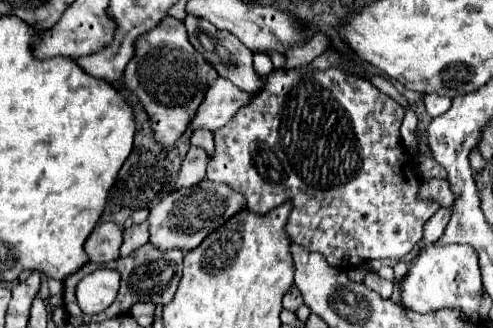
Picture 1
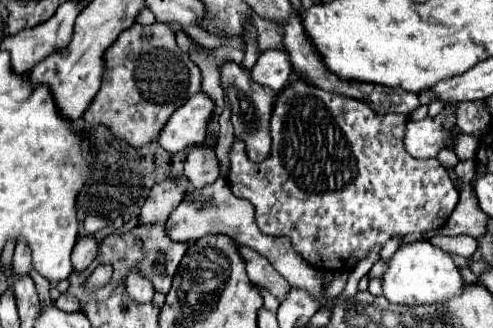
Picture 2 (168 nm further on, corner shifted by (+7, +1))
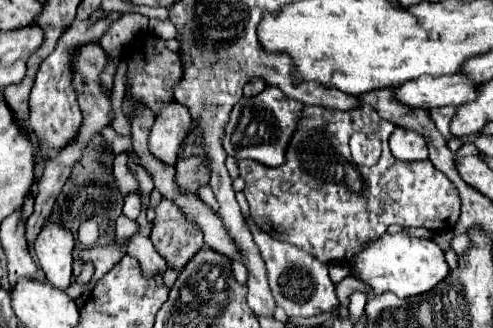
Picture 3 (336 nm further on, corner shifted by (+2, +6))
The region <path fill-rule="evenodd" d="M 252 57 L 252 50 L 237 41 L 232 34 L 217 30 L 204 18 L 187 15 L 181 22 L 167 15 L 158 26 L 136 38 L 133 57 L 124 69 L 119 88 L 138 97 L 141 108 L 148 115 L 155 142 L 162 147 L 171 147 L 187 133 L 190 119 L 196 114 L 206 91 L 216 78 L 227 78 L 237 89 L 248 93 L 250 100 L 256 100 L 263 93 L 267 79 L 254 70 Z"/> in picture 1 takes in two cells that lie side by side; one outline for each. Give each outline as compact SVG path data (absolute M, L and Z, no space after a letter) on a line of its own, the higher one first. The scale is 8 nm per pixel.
M167 15L158 26L136 38L133 57L124 69L119 88L138 97L148 115L155 142L171 147L187 133L190 119L216 78L219 78L216 69L190 44L183 22Z
M187 15L183 24L190 44L197 50L197 53L201 54L201 58L204 58L205 62L216 69L219 77L227 78L232 82L232 85L237 86L237 89L248 93L250 100L256 100L259 94L263 93L267 79L254 70L252 50L249 50L242 42L237 41L237 38L233 37L232 34L217 30L212 23L204 18Z

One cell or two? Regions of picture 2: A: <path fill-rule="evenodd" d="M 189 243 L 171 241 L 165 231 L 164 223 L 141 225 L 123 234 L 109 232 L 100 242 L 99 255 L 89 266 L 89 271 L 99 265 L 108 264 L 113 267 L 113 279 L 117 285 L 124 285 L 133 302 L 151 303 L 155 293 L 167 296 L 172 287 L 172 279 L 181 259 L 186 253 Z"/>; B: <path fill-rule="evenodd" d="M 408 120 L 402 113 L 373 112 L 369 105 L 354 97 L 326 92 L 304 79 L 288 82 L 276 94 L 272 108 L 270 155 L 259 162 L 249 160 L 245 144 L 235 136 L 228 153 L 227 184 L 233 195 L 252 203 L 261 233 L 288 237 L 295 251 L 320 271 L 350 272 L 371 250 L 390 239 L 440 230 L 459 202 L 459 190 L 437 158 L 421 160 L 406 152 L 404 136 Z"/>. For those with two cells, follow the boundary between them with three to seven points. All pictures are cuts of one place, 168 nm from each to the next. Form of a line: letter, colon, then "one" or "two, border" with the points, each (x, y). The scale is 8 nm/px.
A: two, border (124, 284), (127, 277), (134, 270), (149, 280), (156, 291)
B: one

